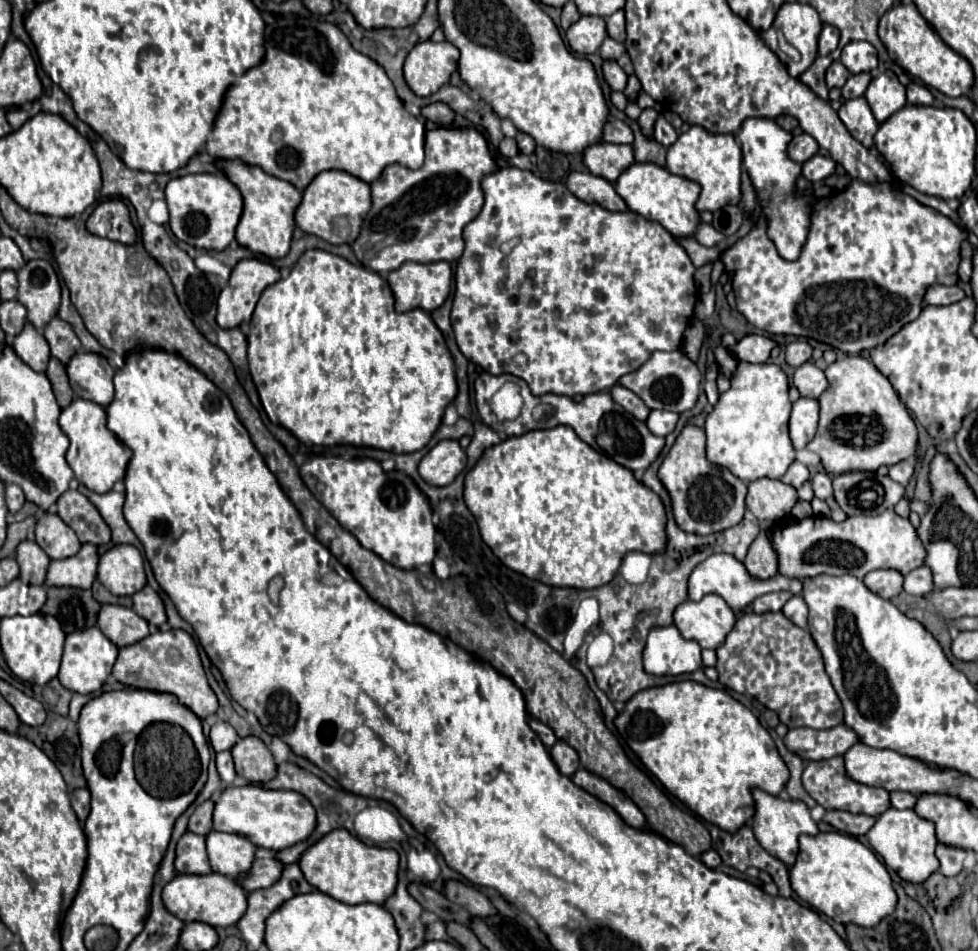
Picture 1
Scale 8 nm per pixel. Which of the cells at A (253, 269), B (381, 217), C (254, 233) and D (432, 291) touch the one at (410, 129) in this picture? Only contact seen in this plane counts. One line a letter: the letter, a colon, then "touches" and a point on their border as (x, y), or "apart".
A: apart
B: touches (405, 165)
C: touches (263, 170)
D: apart

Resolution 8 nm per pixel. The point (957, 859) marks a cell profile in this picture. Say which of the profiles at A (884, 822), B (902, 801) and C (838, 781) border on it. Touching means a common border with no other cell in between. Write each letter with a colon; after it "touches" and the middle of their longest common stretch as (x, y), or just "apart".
A: touches (937, 856)
B: apart
C: apart

